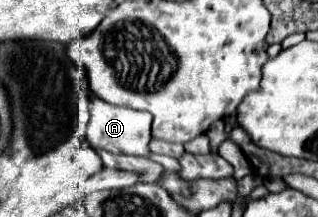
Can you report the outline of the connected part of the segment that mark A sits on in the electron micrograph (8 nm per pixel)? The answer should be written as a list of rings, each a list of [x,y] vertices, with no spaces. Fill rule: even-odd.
[[[95,95],[91,97],[89,105],[89,127],[87,127],[87,139],[91,147],[103,149],[115,155],[137,155],[137,157],[149,157],[149,141],[151,141],[151,121],[153,117],[145,111],[133,111],[125,107],[113,107]]]

